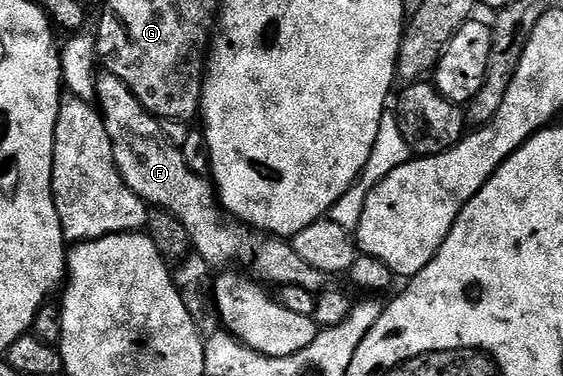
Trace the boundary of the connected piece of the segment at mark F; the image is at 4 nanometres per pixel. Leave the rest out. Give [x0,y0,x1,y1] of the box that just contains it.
[95,71,329,295]

